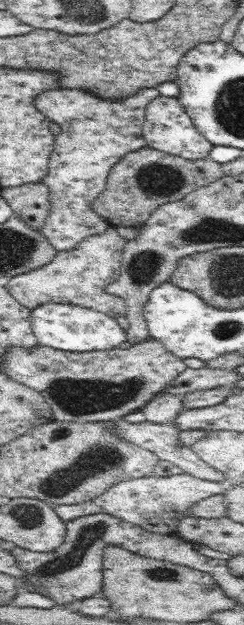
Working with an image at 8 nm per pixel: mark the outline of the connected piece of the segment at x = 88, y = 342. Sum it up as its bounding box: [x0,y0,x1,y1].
[28,303,128,352]

